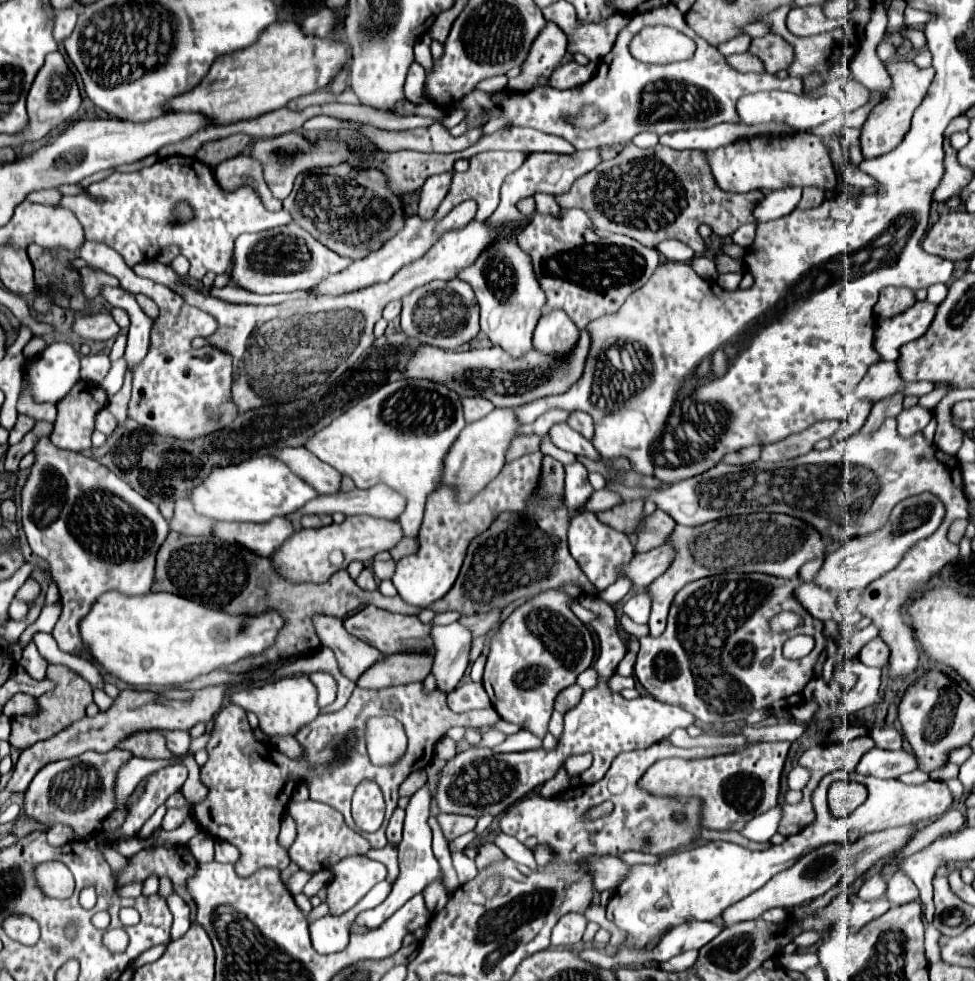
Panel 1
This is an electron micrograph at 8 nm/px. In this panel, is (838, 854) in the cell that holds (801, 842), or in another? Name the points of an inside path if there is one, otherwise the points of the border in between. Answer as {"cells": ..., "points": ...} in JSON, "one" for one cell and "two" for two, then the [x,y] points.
{"cells":"two","points":[[766,884],[778,873],[789,869],[802,857],[824,845],[851,845],[867,834],[882,832],[887,829]]}

